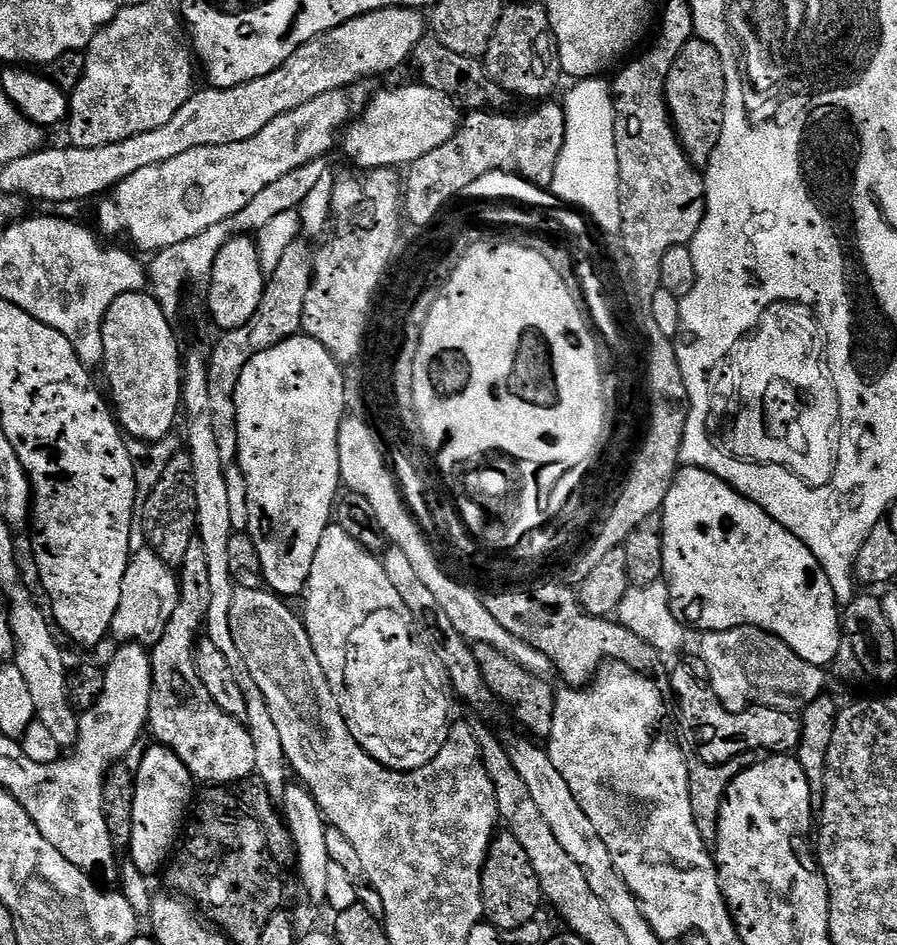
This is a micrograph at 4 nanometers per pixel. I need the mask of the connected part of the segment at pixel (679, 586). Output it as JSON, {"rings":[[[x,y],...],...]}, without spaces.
{"rings":[[[681,467],[672,480],[670,490],[666,494],[666,502],[662,509],[664,517],[664,575],[663,579],[670,590],[672,607],[676,609],[685,625],[697,628],[697,633],[717,632],[718,630],[734,630],[738,626],[754,626],[782,638],[798,658],[806,658],[814,666],[827,669],[835,665],[836,655],[842,643],[842,608],[836,599],[834,590],[830,586],[830,578],[826,578],[826,570],[814,558],[814,554],[805,546],[797,536],[786,526],[774,522],[766,510],[759,508],[754,501],[748,500],[742,493],[734,491],[722,476],[715,476],[701,468]]]}

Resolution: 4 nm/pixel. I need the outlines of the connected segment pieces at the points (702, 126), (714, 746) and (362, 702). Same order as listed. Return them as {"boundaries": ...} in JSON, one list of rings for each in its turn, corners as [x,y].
{"boundaries":[[[[694,38],[682,46],[682,54],[672,64],[670,74],[666,78],[666,98],[668,99],[668,113],[672,116],[672,125],[676,127],[676,135],[680,137],[680,143],[684,145],[684,153],[691,158],[697,166],[707,165],[714,150],[720,147],[722,138],[722,126],[726,102],[726,74],[722,66],[722,58],[718,50],[710,42]]],[[[680,664],[672,672],[672,688],[680,695],[680,720],[696,743],[695,755],[707,764],[724,764],[747,752],[775,750],[792,754],[800,747],[802,723],[793,713],[749,706],[733,710],[714,694],[711,684],[688,664]]],[[[333,522],[329,524],[328,529],[322,534],[318,554],[314,554],[314,566],[310,566],[306,595],[303,600],[304,612],[302,611],[302,619],[306,630],[310,634],[314,654],[318,654],[318,662],[322,662],[322,670],[326,670],[330,690],[334,690],[334,698],[338,698],[338,706],[342,710],[342,718],[346,718],[346,726],[350,730],[350,734],[354,734],[356,741],[378,763],[387,768],[393,768],[396,772],[413,772],[422,766],[426,766],[434,758],[438,758],[442,746],[446,746],[448,735],[454,723],[454,717],[452,717],[452,700],[454,701],[452,679],[448,676],[446,666],[442,666],[442,662],[434,655],[431,647],[423,639],[420,641],[412,633],[412,628],[414,629],[412,615],[406,606],[406,602],[402,602],[398,590],[394,590],[394,585],[390,582],[390,578],[386,578],[383,559],[375,552],[367,552],[340,523]]]]}

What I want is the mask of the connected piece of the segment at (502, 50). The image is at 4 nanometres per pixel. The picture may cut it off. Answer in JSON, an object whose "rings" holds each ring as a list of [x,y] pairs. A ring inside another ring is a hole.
{"rings":[[[536,2],[536,4],[509,3],[494,30],[494,38],[490,38],[490,46],[482,59],[484,69],[488,72],[488,77],[495,84],[505,88],[513,97],[525,96],[526,99],[532,100],[531,102],[540,102],[545,98],[551,97],[548,95],[559,86],[560,80],[562,81],[560,55],[558,54],[558,46],[550,26],[548,9],[540,2]]]}

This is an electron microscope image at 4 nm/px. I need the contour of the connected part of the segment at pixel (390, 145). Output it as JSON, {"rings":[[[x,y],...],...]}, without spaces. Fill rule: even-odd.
{"rings":[[[413,82],[404,84],[401,88],[392,88],[389,92],[380,92],[371,97],[368,107],[361,116],[357,116],[348,125],[342,136],[342,148],[350,159],[356,160],[360,170],[371,170],[374,168],[395,169],[396,164],[410,166],[418,158],[430,154],[430,150],[438,150],[442,142],[450,142],[454,134],[459,130],[462,123],[462,112],[455,100],[438,90],[428,88],[425,84]]]}

